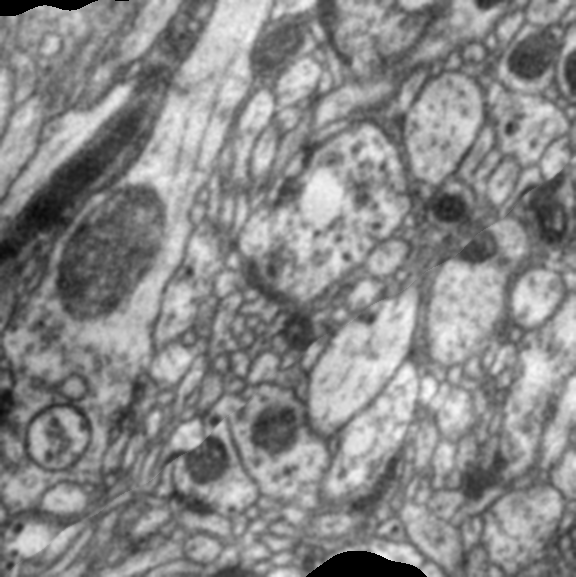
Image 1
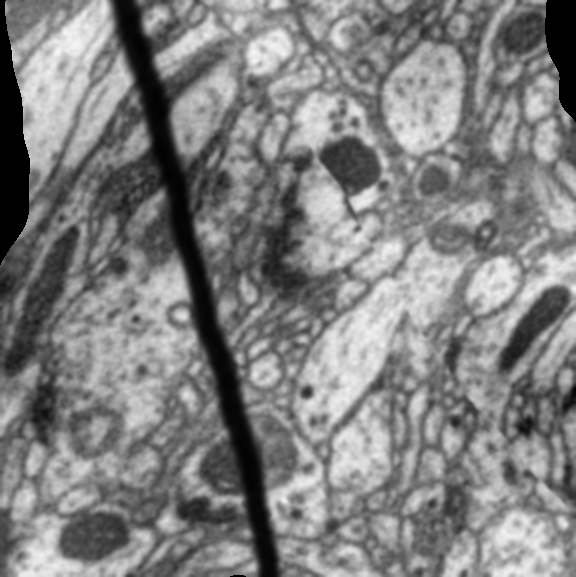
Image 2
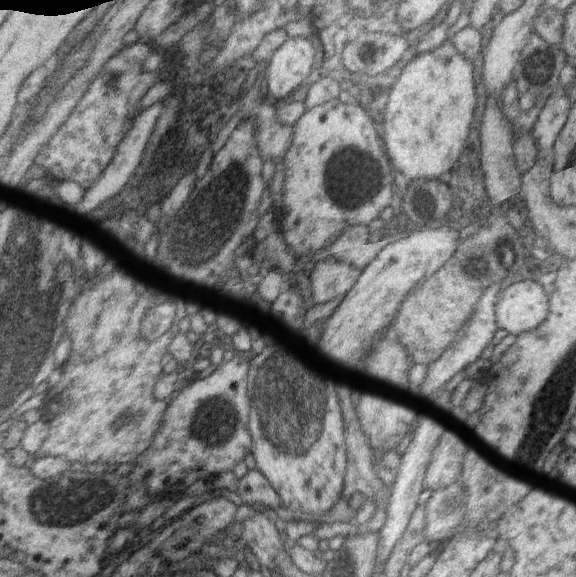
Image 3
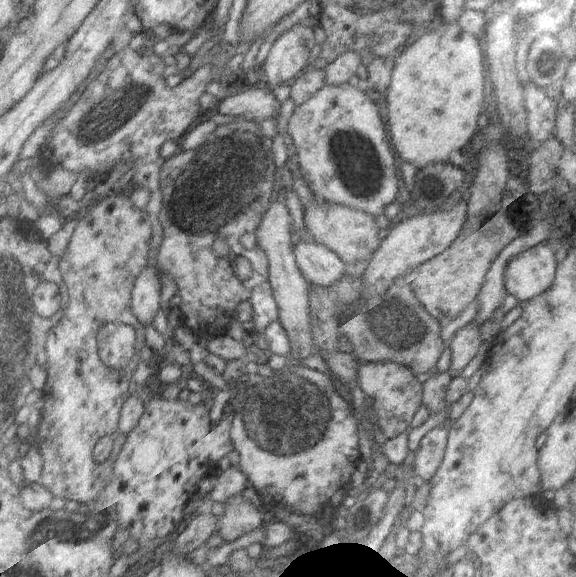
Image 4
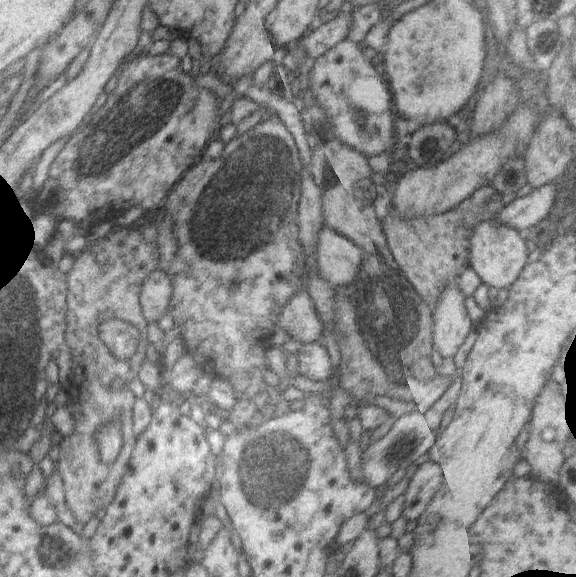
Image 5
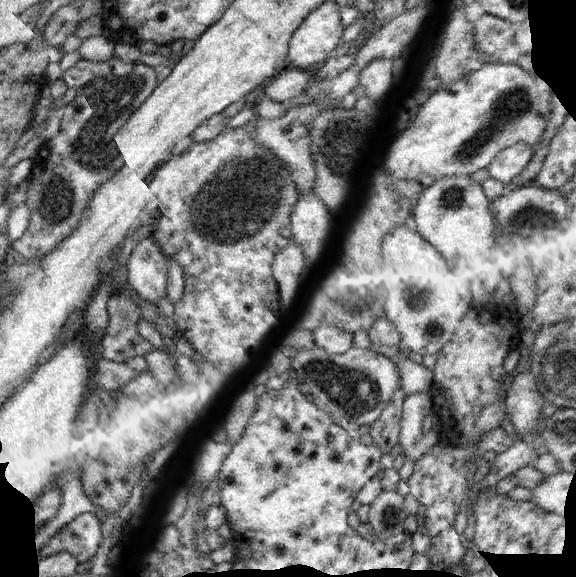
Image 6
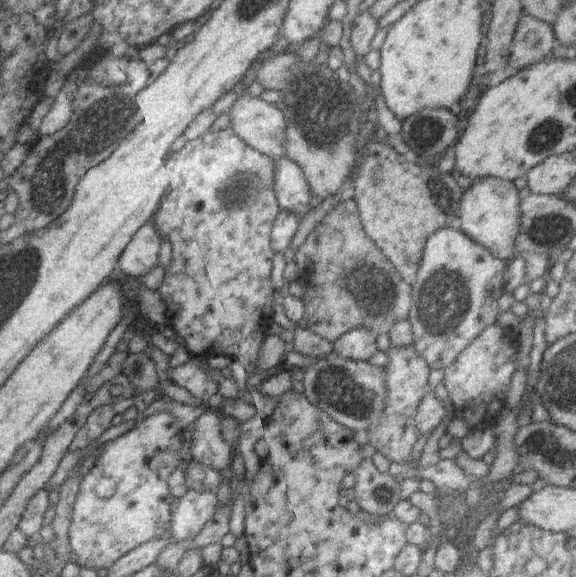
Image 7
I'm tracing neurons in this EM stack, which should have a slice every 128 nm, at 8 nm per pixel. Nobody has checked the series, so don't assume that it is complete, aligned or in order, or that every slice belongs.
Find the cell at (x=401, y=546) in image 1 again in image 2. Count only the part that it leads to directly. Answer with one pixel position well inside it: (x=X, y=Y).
(x=346, y=566)

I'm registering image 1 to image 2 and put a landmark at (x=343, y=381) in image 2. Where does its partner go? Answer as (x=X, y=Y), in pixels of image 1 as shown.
(x=368, y=354)

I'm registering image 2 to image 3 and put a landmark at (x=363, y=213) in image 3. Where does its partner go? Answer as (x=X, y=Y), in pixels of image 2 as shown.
(x=363, y=188)

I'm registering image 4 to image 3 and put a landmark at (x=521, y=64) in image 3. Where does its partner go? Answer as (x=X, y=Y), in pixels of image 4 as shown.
(x=532, y=57)

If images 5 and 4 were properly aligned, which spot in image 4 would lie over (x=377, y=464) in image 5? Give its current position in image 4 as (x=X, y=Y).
(x=386, y=417)

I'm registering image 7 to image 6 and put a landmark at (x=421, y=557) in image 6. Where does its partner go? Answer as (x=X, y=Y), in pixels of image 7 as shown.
(x=409, y=545)

